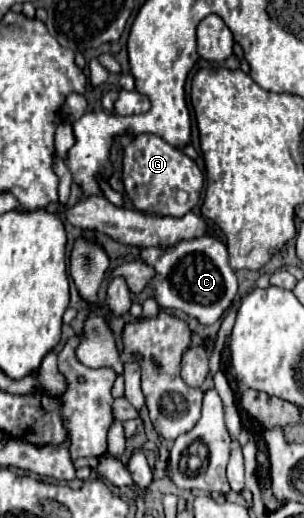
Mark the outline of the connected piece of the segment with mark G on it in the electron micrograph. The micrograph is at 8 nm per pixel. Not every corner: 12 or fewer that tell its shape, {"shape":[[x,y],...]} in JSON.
{"shape":[[157,135],[123,153],[123,185],[143,213],[183,217],[203,173]]}

